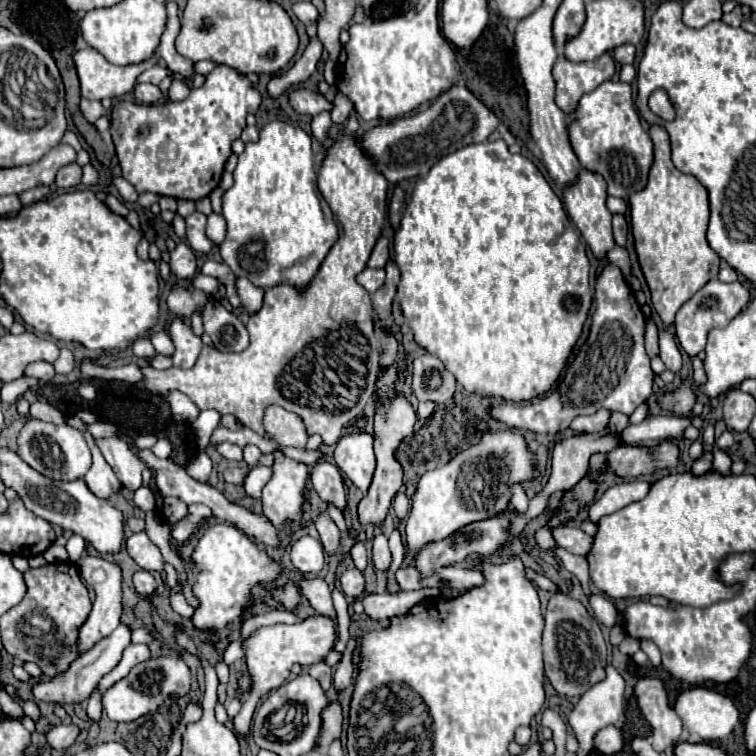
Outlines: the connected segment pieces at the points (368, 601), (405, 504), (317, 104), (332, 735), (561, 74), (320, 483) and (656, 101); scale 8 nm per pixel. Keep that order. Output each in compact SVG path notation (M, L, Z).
M426 588L420 592L400 592L396 596L392 596L392 594L368 594L368 596L364 596L362 604L364 604L364 612L370 618L386 622L388 618L406 614L414 604L418 604L426 598L434 598L438 594L440 592L434 588Z
M400 490L398 494L396 494L396 498L394 498L394 512L396 512L396 516L402 520L402 518L406 518L408 516L408 508L410 508L410 500L404 496L404 492Z
M296 88L296 90L290 90L288 92L288 102L290 106L300 112L300 114L310 114L310 116L316 116L320 114L322 110L330 110L332 104L318 92L312 92L308 88Z
M332 702L322 712L322 734L318 740L318 748L328 748L332 740L340 738L342 732L342 710L338 702Z
M602 54L590 62L572 62L558 56L552 74L556 80L556 104L570 114L582 94L592 92L614 74L614 60L610 54Z
M318 460L310 468L310 480L322 500L334 502L342 512L346 512L344 480L342 480L342 474L336 464L328 464L326 460Z
M656 90L650 96L650 110L664 120L674 120L674 114L676 114L674 106L672 106L672 102L664 90Z

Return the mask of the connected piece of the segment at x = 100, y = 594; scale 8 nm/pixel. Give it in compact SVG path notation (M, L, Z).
M82 556L76 562L76 566L78 566L80 576L86 580L88 586L94 588L94 594L96 594L90 618L80 628L80 634L78 634L80 652L88 652L90 646L94 646L94 642L102 640L106 634L110 634L120 624L120 614L122 614L122 566L118 562L108 562L102 556Z

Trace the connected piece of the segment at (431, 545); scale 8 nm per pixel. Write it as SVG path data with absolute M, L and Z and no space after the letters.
M510 512L502 514L502 518L490 518L490 520L482 520L482 522L472 522L460 530L456 530L454 534L450 534L444 540L438 542L428 542L426 546L422 546L422 550L416 554L416 568L422 574L432 574L434 570L454 564L454 562L462 562L466 560L466 556L470 554L480 554L480 556L492 556L500 546L504 546L506 536L508 536L508 524L510 524Z

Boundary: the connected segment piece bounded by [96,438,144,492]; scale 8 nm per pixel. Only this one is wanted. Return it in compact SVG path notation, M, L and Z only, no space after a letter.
M108 438L108 440L96 440L98 448L102 450L106 462L112 466L118 480L128 490L138 490L142 486L142 462L138 462L138 456L128 448L128 442L120 438Z

